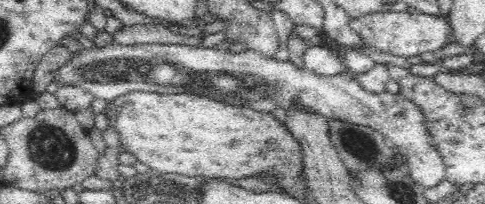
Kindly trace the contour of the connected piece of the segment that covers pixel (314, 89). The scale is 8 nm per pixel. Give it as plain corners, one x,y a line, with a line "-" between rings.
113,42
106,47
82,48
73,47
73,57
54,74
58,85
80,87
93,94
95,99
113,101
114,99
132,92
154,92
157,94
194,94
207,97
214,101
226,102
234,106
243,106
272,114
275,108
284,109
297,106
316,114
321,114
327,120
340,120
350,124
370,127
382,133
391,146
396,145
407,166
409,175
414,182
432,188
446,178
442,155
434,147
433,137
427,130
424,113
414,102
402,94
368,92
354,75
348,71
334,76
322,76
306,70
304,67
290,61
278,61
274,57
266,57
256,51
247,49
239,53
229,50
217,50
213,47
193,47
177,44
133,44
117,45

